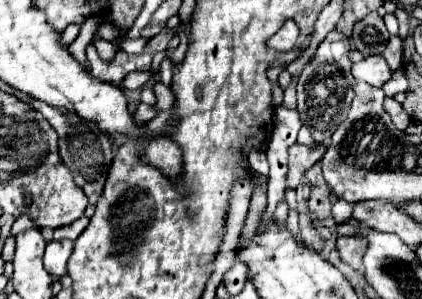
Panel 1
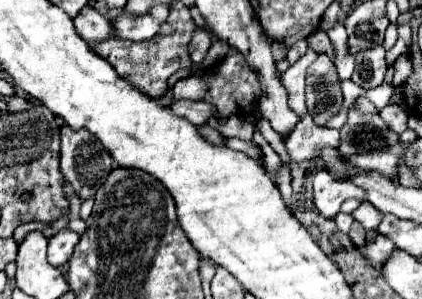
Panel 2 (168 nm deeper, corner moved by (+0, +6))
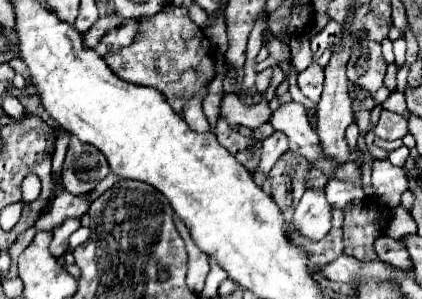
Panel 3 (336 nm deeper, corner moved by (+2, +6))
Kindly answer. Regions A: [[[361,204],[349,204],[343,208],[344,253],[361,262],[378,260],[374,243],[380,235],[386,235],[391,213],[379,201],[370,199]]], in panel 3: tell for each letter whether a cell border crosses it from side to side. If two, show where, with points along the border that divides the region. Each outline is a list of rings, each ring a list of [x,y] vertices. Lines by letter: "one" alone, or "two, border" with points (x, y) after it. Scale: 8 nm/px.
A: one

